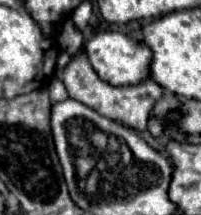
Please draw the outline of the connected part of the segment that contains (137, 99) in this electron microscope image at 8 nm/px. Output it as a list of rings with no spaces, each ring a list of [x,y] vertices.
[[[81,52],[77,58],[71,58],[71,62],[65,68],[57,68],[55,78],[59,78],[65,84],[71,98],[83,102],[85,106],[99,112],[101,116],[105,116],[109,120],[115,120],[115,122],[119,122],[127,128],[139,130],[139,132],[143,132],[147,128],[149,110],[153,108],[155,100],[163,94],[163,88],[159,84],[155,84],[153,80],[145,80],[143,84],[137,84],[137,86],[117,86],[117,88],[99,80],[99,76],[91,68],[85,52]]]

